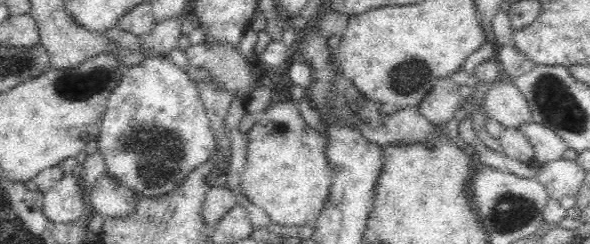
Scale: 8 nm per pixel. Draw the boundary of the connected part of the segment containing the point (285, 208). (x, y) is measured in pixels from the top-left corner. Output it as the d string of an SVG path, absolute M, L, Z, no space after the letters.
M296 100L279 102L269 106L258 115L256 122L245 135L246 163L241 174L241 198L245 203L253 203L263 209L269 222L284 228L301 228L315 225L325 208L335 173L328 163L325 136L319 130L307 125L299 114Z

